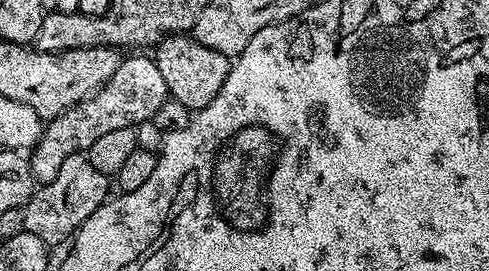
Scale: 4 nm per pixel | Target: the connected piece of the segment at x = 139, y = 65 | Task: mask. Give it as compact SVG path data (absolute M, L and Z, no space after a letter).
M146 54L127 55L120 66L116 66L116 74L112 74L112 78L108 78L100 90L53 117L43 127L41 138L28 156L35 181L39 185L52 182L60 165L67 158L86 153L96 138L112 130L137 129L147 123L156 110L166 104L169 94L168 86L164 86L164 77L160 75L160 66L156 66L153 58Z

